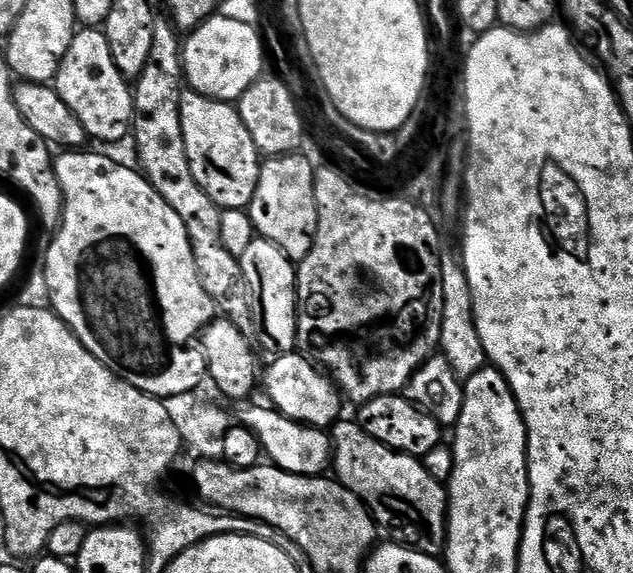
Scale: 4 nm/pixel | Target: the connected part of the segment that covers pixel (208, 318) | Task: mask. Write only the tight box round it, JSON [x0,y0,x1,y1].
[41,151,217,399]

